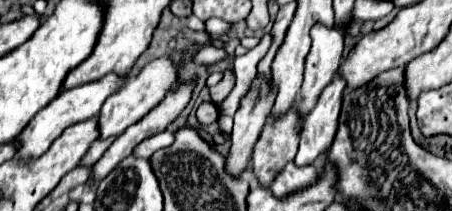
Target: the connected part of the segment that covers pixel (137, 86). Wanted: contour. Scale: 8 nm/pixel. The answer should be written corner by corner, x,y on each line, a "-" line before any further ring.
161,57
161,59
155,59
153,63
145,65
137,77
123,83
101,107
101,113
99,113
99,139
119,137
127,127
131,127
141,117
145,117
165,97
165,93
169,91
169,87
177,79
177,69
179,67
175,67
169,57

